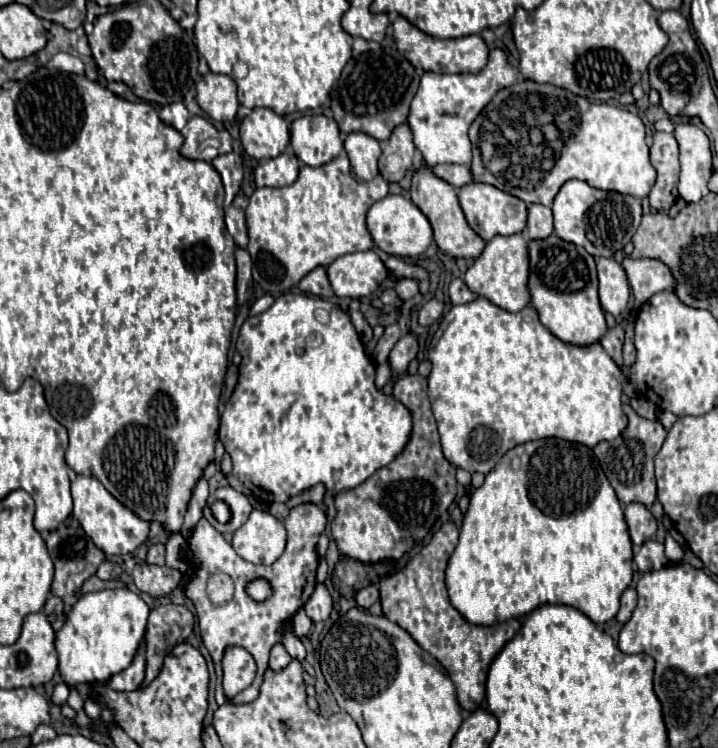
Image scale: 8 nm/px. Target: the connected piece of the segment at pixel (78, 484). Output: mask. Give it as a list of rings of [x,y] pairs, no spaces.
[[[77,475],[77,479],[71,483],[71,497],[73,517],[105,555],[133,553],[147,539],[149,523],[141,521],[141,517],[137,517],[131,509],[125,509],[125,505],[121,505],[95,477]]]

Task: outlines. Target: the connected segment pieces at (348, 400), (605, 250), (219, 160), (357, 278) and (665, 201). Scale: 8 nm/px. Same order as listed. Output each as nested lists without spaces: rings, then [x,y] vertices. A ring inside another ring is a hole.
[[[281,295],[275,299],[275,303],[263,311],[261,315],[249,317],[239,331],[237,339],[237,351],[241,355],[241,365],[239,365],[239,383],[231,395],[231,399],[225,405],[225,411],[221,415],[221,429],[219,429],[219,439],[225,445],[225,451],[231,455],[233,461],[233,475],[261,501],[261,503],[271,503],[271,501],[281,501],[285,503],[289,497],[305,491],[307,487],[313,487],[317,483],[325,483],[327,493],[337,495],[343,489],[353,489],[359,483],[363,483],[367,477],[371,477],[377,469],[385,467],[387,463],[393,461],[395,455],[403,451],[403,447],[409,441],[411,433],[411,413],[405,405],[395,401],[391,395],[383,395],[375,387],[375,363],[369,355],[365,355],[363,343],[359,339],[359,333],[355,331],[351,317],[347,311],[343,311],[339,305],[333,305],[329,301],[323,301],[319,297],[311,295]],[[315,309],[325,309],[329,313],[327,323],[319,323],[315,319]]]
[[[571,179],[559,189],[551,209],[555,233],[563,241],[583,247],[593,257],[613,257],[615,251],[621,251],[631,241],[641,223],[641,203],[637,197],[601,191],[579,179]]]
[[[235,153],[219,155],[213,159],[213,167],[219,171],[223,185],[225,185],[224,207],[229,207],[233,202],[233,197],[239,193],[243,181],[242,157]]]
[[[373,251],[347,253],[327,265],[327,277],[337,297],[367,297],[379,291],[381,283],[389,277],[383,261]]]
[[[653,133],[651,165],[657,171],[657,181],[649,193],[649,203],[657,211],[669,211],[677,199],[679,183],[679,145],[673,133]]]

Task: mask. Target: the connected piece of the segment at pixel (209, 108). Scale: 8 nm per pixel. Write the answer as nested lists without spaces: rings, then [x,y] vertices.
[[[207,73],[199,78],[196,100],[213,121],[233,121],[239,109],[235,81],[217,73]]]

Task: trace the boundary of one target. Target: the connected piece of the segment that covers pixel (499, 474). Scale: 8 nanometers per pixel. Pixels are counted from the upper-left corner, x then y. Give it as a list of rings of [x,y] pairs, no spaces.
[[[549,437],[549,439],[527,441],[523,445],[509,449],[501,457],[501,461],[485,475],[485,483],[479,489],[475,489],[475,493],[471,495],[469,509],[467,509],[463,525],[461,525],[459,543],[457,543],[453,555],[449,557],[445,581],[447,581],[447,591],[449,591],[449,599],[451,599],[453,607],[467,621],[471,621],[475,625],[497,625],[497,623],[503,623],[513,617],[525,617],[527,613],[531,613],[533,609],[537,609],[539,605],[545,605],[545,603],[561,603],[561,605],[581,609],[581,613],[585,613],[591,621],[595,621],[597,625],[603,625],[605,621],[613,619],[619,611],[619,597],[629,587],[631,577],[633,577],[631,561],[633,561],[633,551],[631,551],[631,537],[627,533],[627,523],[623,517],[623,505],[617,499],[615,489],[607,481],[597,457],[593,455],[593,451],[587,445]]]

